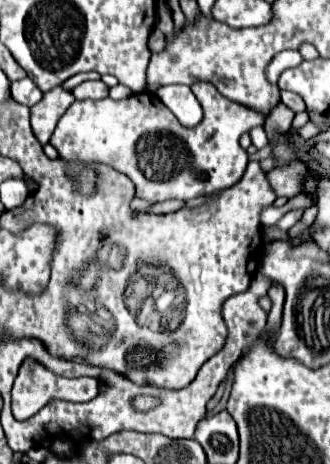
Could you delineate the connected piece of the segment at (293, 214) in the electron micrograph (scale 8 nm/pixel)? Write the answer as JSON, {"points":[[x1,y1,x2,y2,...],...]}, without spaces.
{"points":[[291,210,291,212,287,212,287,214,275,224,275,228,281,228,281,232,287,232,287,230,297,222,297,218,301,216,301,212,303,212,303,210]]}

